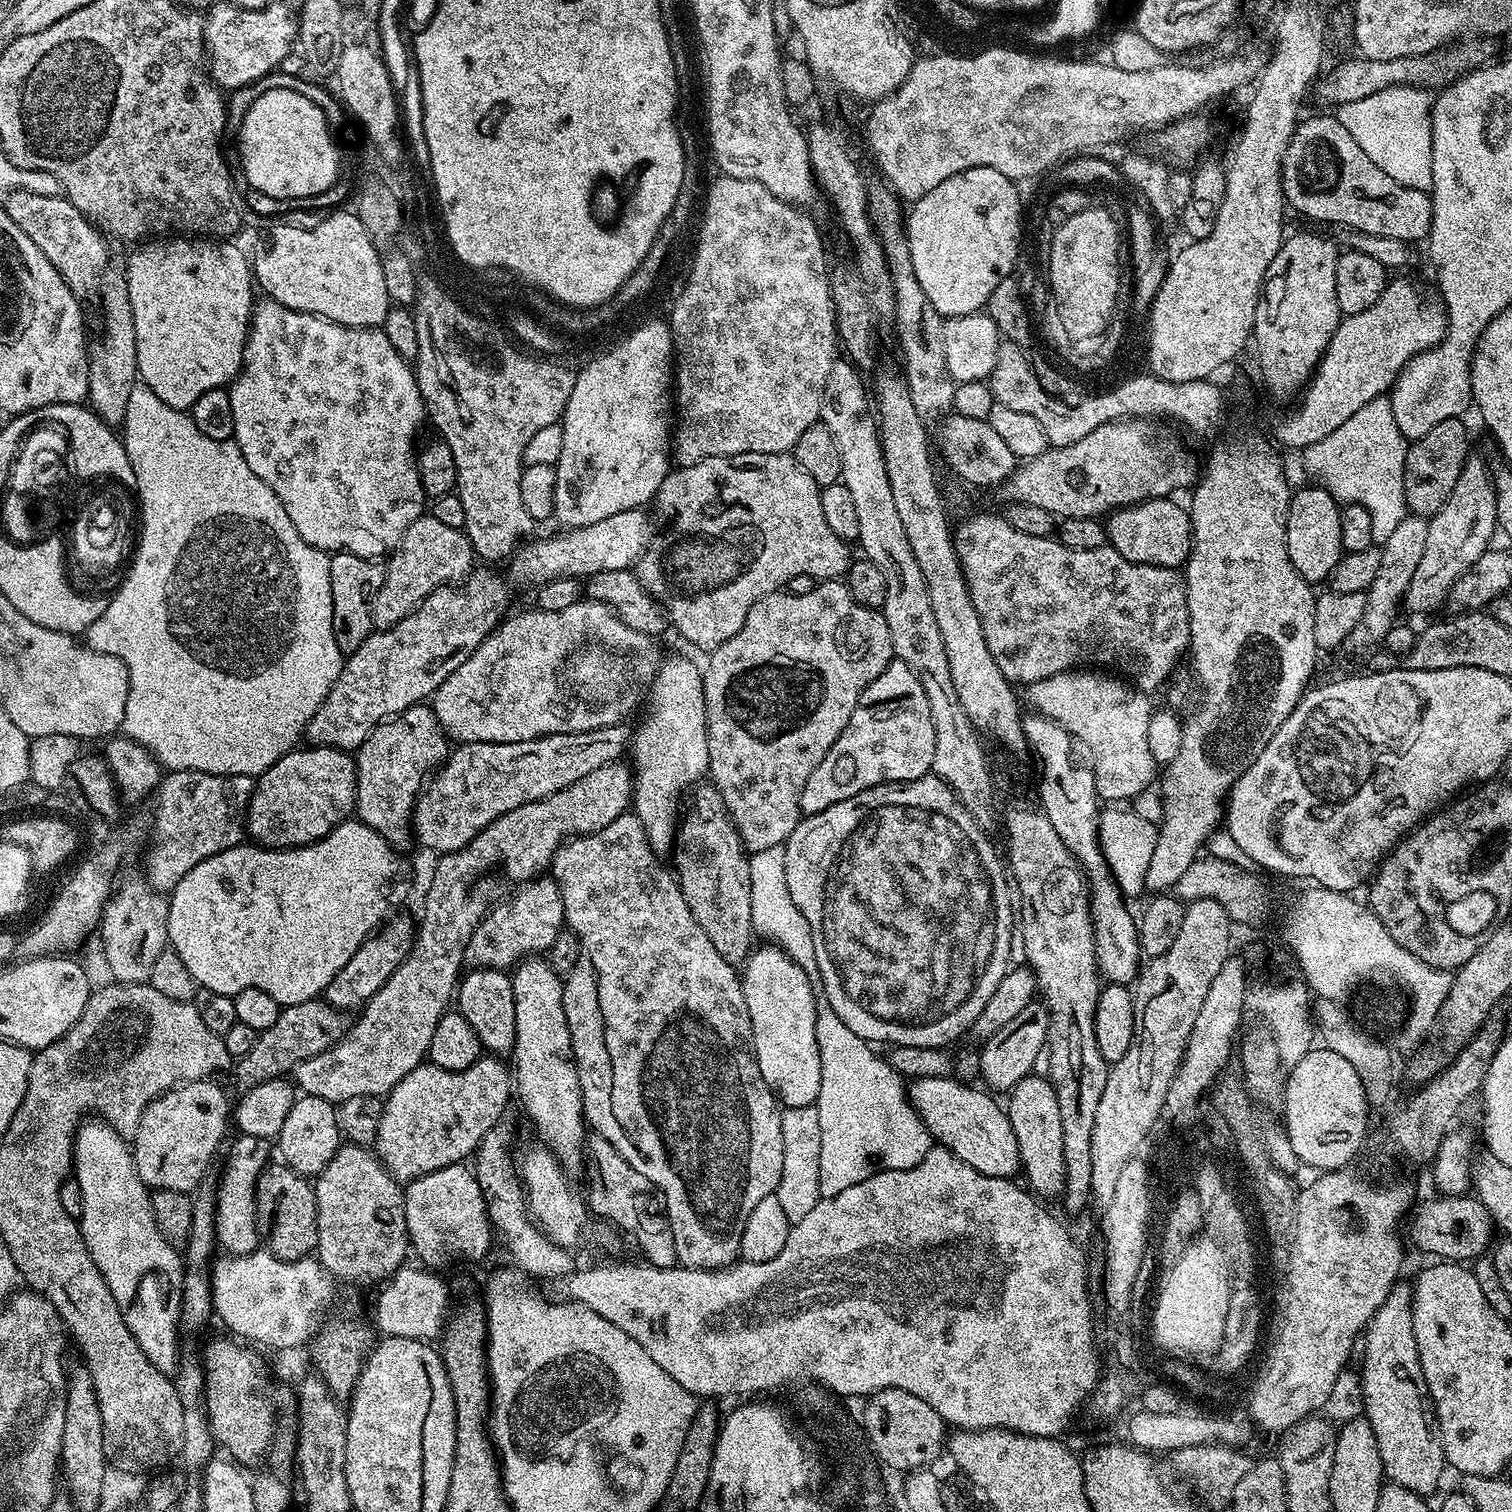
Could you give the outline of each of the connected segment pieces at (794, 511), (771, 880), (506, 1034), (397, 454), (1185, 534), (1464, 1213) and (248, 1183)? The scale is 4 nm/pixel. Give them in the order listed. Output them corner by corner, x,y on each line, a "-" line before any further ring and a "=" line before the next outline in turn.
747,452
746,454
734,454
733,456
715,456
714,458
706,458
702,462
698,462
694,466
686,466
685,468
677,467
675,470
669,471
668,476
662,482
662,486
656,492
654,497
654,505
660,511
660,516
664,520
668,520
664,524
664,529
660,533
653,535
649,539
644,553
640,556
639,560
634,565
634,573
638,578
638,582
642,582
642,586
648,593
650,593
660,604
660,607
664,609
665,616
668,617
669,625
674,629
677,628
680,631
680,636
684,640
689,640
696,648
705,648
705,650
711,650
722,646
722,642
726,642
730,638
734,638
734,634
738,634
738,630
742,630
742,622
746,622
746,614
750,614
750,606
754,606
754,602
758,602
762,598
766,598
772,592
781,591
792,578
799,575
809,575
810,578
817,582
823,582
826,580
840,580
841,577
847,573
848,567
852,565
854,559
854,553
851,552
849,541
838,538
838,534
834,534
834,530
830,530
830,525
826,523
826,513
822,510
822,498
820,497
821,485
814,482
814,478
810,478
810,474
806,474
806,470
802,470
802,466
798,466
795,455
786,452
=
779,844
770,850
758,850
749,855
750,862
750,918
752,931
761,941
780,948
806,974
810,981
819,981
818,958
814,958
814,934
810,934
810,922
794,906
790,898
790,886
786,886
786,854
784,845
=
473,968
465,971
459,981
454,1000
459,1012
466,1018
466,1022
474,1026
474,1034
478,1034
481,1049
485,1053
511,1053
516,1041
516,1019
512,978
507,971
499,968
=
267,298
257,299
252,305
252,325
248,327
244,365
227,389
227,393
230,406
234,409
234,439
242,450
242,458
246,458
246,466
250,466
250,470
254,470
254,474
258,474
258,478
262,478
262,482
266,482
266,486
270,486
270,490
278,494
278,502
286,506
286,514
290,514
294,530
298,530
298,534
302,534
302,538
310,546
321,548
329,554
349,552
367,560
379,561
395,552
406,530
414,526
419,516
425,515
426,497
420,481
418,444
415,444
416,431
426,424
424,399
416,381
413,365
404,360
402,354
398,354
398,350
394,350
394,345
383,327
351,328
309,312
290,310
=
1175,499
1142,500
1107,513
1108,544
1122,558
1135,564
1183,569
1192,552
1192,517
1189,509
1175,504
=
1440,1194
1435,1198
1437,1200
1424,1200
1421,1204
1419,1201
1415,1205
1411,1213
1413,1242
1422,1251
1433,1252
1436,1255
1433,1257
1443,1258
1448,1262
1472,1262
1483,1257
1494,1240
1492,1215
1488,1213
1486,1206
1482,1206
1482,1202
1472,1194
1462,1196
=
237,1135
235,1139
224,1164
224,1173
219,1173
216,1186
216,1243
227,1255
245,1256
257,1251
262,1244
256,1221
256,1183
262,1170
270,1163
270,1144
253,1136

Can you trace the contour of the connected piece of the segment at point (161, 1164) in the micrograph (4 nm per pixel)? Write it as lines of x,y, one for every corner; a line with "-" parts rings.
205,1078
180,1084
146,1106
130,1147
138,1178
149,1189
169,1188
191,1193
209,1175
208,1167
220,1148
220,1139
230,1128
230,1100
228,1104
227,1094
214,1081

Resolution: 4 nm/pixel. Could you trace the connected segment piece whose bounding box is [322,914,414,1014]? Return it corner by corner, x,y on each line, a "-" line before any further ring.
396,914
387,921
386,927
379,934
373,934
354,950
354,958
334,974
334,978
325,987
322,993
323,999
332,1008
338,1008
341,1012
348,1014
353,1010
359,1010
368,1003
368,999
388,981
390,974
398,970
398,966
412,949
412,937
414,935
414,920
408,916

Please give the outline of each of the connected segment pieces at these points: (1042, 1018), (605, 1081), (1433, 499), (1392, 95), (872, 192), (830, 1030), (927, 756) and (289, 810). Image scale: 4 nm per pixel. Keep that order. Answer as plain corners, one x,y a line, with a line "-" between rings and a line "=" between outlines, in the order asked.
1033,1002
1021,1010
1007,1026
1002,1026
998,1034
994,1034
989,1040
983,1041
980,1053
979,1079
989,1089
997,1088
1005,1093
1015,1086
1018,1081
1026,1076
1033,1075
1036,1063
1041,1063
1042,1053
1048,1043
1048,1010
1043,1003
=
631,811
623,812
614,823
606,826
606,830
569,840
554,854
550,876
562,894
564,923
580,943
578,966
574,966
574,970
564,980
566,1022
570,1026
587,1127
595,1135
606,1138
606,1142
610,1142
610,1146
614,1146
614,1150
618,1150
618,1154
622,1154
622,1158
626,1158
626,1162
630,1162
638,1174
650,1178
650,1182
654,1182
656,1189
663,1194
670,1218
670,1230
674,1230
677,1261
686,1268
726,1268
741,1259
742,1234
750,1214
754,1214
754,1206
758,1206
762,1198
773,1195
780,1184
782,1105
770,1086
766,1086
762,1070
758,1070
741,977
737,969
726,962
722,954
718,954
710,938
706,938
702,926
694,922
694,914
690,914
690,906
686,906
686,898
682,898
680,883
666,864
664,869
660,860
663,859
646,838
646,830
642,830
642,822
=
1446,418
1424,437
1411,441
1404,467
1404,493
1411,515
1431,518
1446,506
1446,498
1450,498
1450,490
1454,490
1454,482
1458,482
1458,474
1462,474
1462,466
1470,455
1464,422
1460,418
=
1390,86
1370,94
1370,98
1358,98
1360,108
1347,108
1350,102
1339,105
1338,116
1352,116
1350,132
1360,132
1359,142
1366,146
1367,156
1374,158
1374,166
1382,166
1386,174
1400,172
1400,184
1405,184
1407,180
1424,180
1424,146
1432,146
1433,101
1433,93
1425,87
=
887,186
868,189
868,217
872,219
872,227
876,229
876,237
884,247
886,262
896,299
894,325
896,334
900,338
900,352
904,355
902,371
906,382
910,386
910,398
914,410
924,421
939,421
952,412
956,381
946,366
946,342
944,341
945,317
930,306
930,298
926,298
926,290
918,286
918,278
914,274
914,262
910,258
910,246
906,235
906,216
902,211
901,201
895,192
=
823,994
816,998
814,1034
818,1034
822,1062
822,1082
814,1105
818,1110
818,1127
822,1130
822,1154
818,1166
821,1197
834,1198
836,1194
842,1194
842,1190
850,1190
850,1186
870,1178
875,1172
905,1172
918,1166
918,1162
926,1158
934,1141
908,1099
905,1077
897,1073
880,1052
876,1053
877,1049
869,1041
858,1038
858,1034
854,1034
854,1030
850,1030
850,1026
846,1026
838,1014
834,1014
=
893,660
886,670
866,686
866,690
858,698
858,706
854,706
854,714
850,714
850,722
846,722
846,730
838,734
838,742
830,746
826,758
818,762
818,770
806,778
806,786
802,786
800,810
804,816
813,816
846,798
854,798
854,794
862,794
862,790
870,790
879,784
905,784
917,780
932,772
934,762
934,722
930,718
930,702
926,702
926,690
922,690
922,682
918,682
918,674
906,662
=
300,746
288,752
270,770
255,777
248,812
244,815
246,832
265,848
301,848
318,842
330,830
344,823
356,807
356,762
345,749

